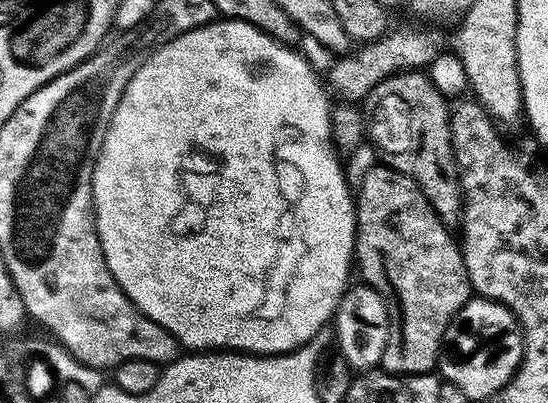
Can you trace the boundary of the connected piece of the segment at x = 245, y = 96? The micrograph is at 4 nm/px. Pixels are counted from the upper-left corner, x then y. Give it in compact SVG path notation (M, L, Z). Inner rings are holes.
M216 18L211 24L200 28L194 28L181 33L167 44L160 44L154 52L148 56L147 61L138 68L125 90L121 94L121 102L113 114L111 124L107 127L107 133L103 139L103 148L99 151L99 158L95 161L93 170L93 186L91 196L95 200L95 229L99 235L99 241L105 254L105 262L113 274L113 278L121 286L121 290L135 303L137 310L145 314L157 326L165 326L173 338L177 338L180 349L190 350L192 353L213 352L216 350L230 350L232 352L250 352L252 356L280 356L286 352L297 350L303 344L308 344L313 337L320 335L323 327L332 323L339 300L349 287L351 272L353 276L353 257L355 255L355 202L353 189L347 182L347 173L341 163L340 153L335 151L335 145L331 143L331 109L328 93L325 91L324 81L320 73L311 68L310 62L302 52L294 47L282 44L274 40L269 34L265 34L257 26L253 26L244 20L228 20Z

